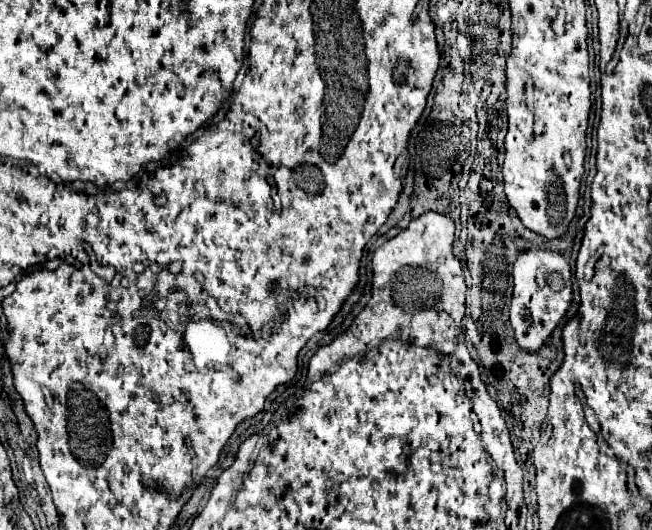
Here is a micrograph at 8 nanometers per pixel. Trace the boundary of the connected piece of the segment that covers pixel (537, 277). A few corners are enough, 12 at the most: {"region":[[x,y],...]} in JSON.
{"region":[[530,249],[512,275],[510,325],[538,353],[572,305],[560,253]]}

